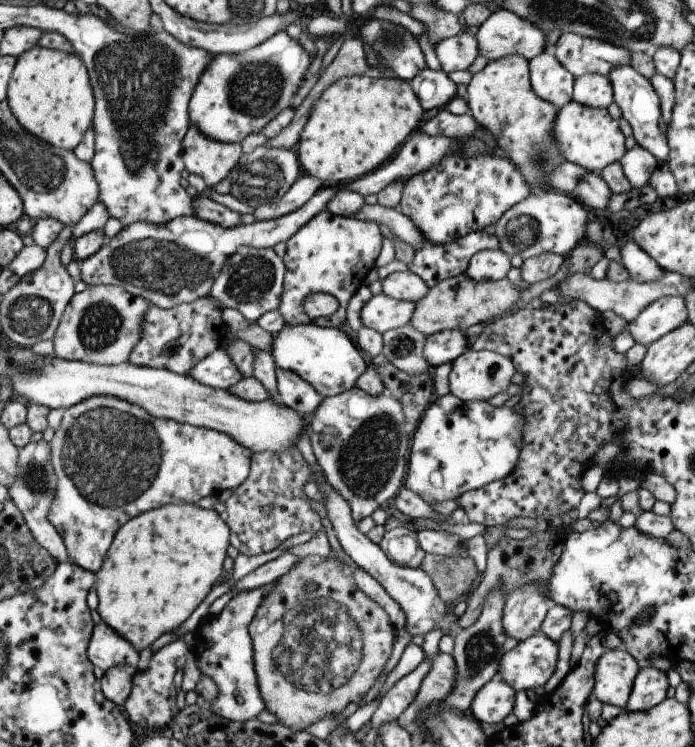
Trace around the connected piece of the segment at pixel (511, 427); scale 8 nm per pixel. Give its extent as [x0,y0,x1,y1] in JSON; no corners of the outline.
[403,393,522,503]

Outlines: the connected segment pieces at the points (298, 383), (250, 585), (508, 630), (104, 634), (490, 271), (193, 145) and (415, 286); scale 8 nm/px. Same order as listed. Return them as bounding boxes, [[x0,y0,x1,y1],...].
[[276,369,324,415],[233,553,298,595],[502,583,550,642],[86,622,138,671],[464,248,509,283],[180,125,241,187],[381,271,428,302]]

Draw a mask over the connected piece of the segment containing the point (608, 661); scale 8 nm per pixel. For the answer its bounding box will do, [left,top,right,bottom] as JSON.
[593,649,639,708]

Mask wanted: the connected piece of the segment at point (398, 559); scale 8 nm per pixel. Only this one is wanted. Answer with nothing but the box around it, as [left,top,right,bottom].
[378,528,424,569]

